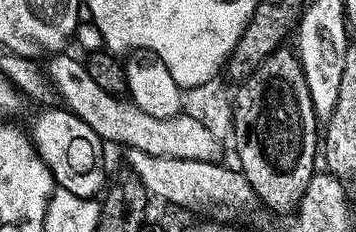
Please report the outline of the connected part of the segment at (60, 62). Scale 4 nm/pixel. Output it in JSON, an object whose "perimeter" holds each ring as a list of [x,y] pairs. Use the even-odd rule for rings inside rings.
{"perimeter":[[[58,52],[49,58],[51,59],[48,66],[46,65],[46,76],[53,91],[58,92],[63,100],[61,103],[67,109],[94,129],[101,141],[126,144],[125,147],[144,151],[148,155],[170,156],[174,159],[212,162],[221,157],[219,141],[195,118],[183,112],[166,119],[150,116],[144,110],[140,110],[131,99],[114,96],[97,86],[81,59],[76,60],[68,55],[68,52]]]}

